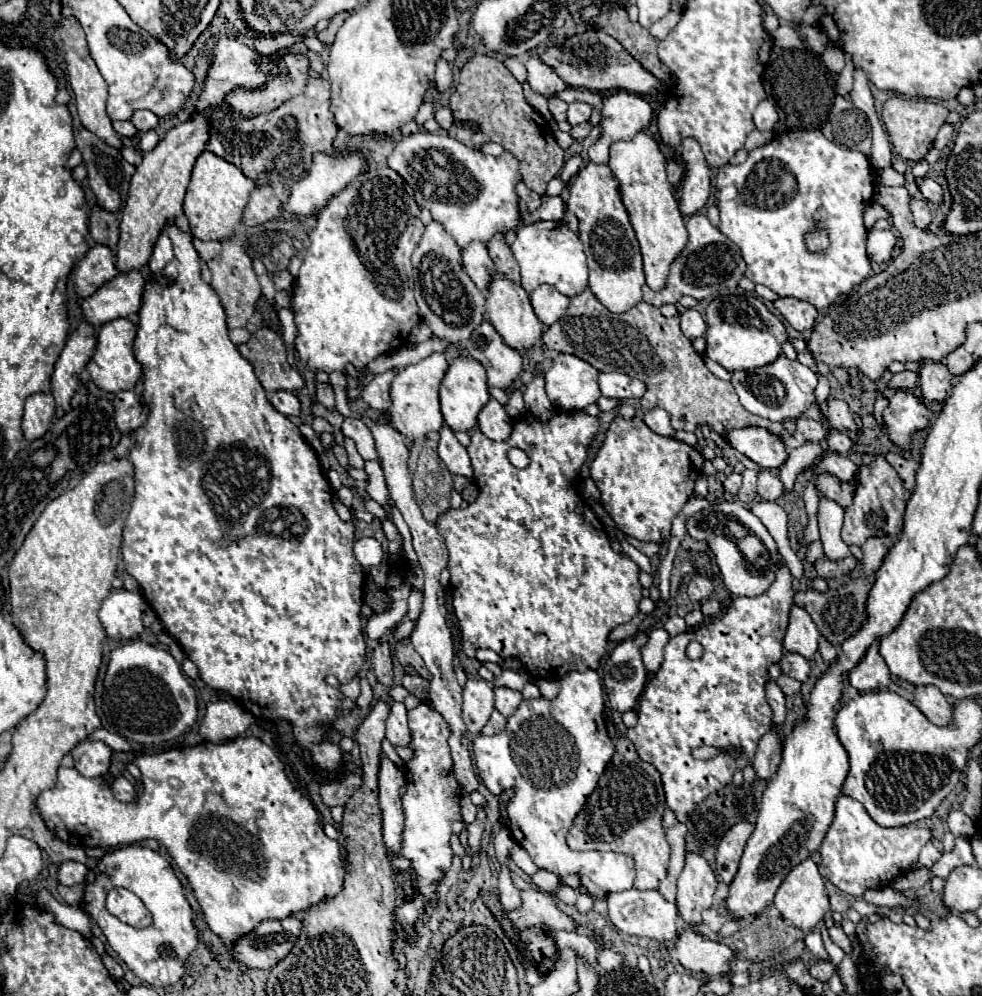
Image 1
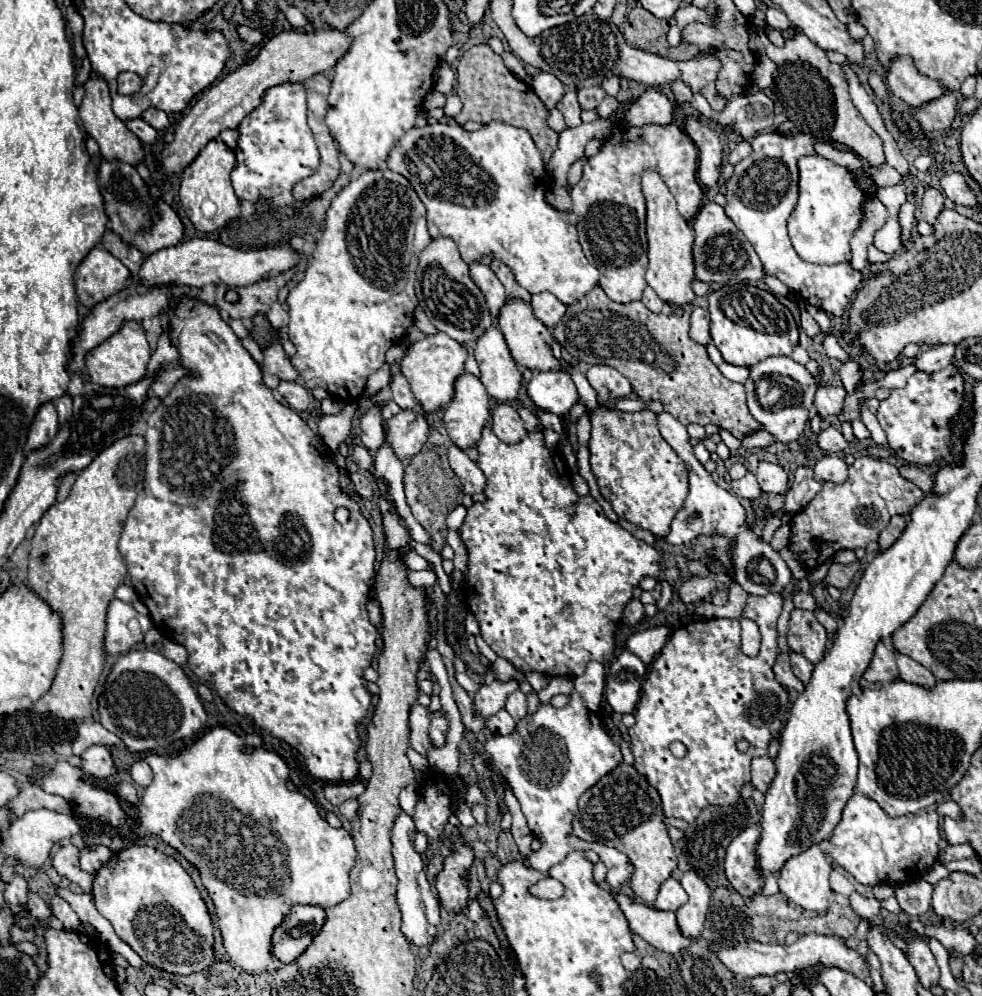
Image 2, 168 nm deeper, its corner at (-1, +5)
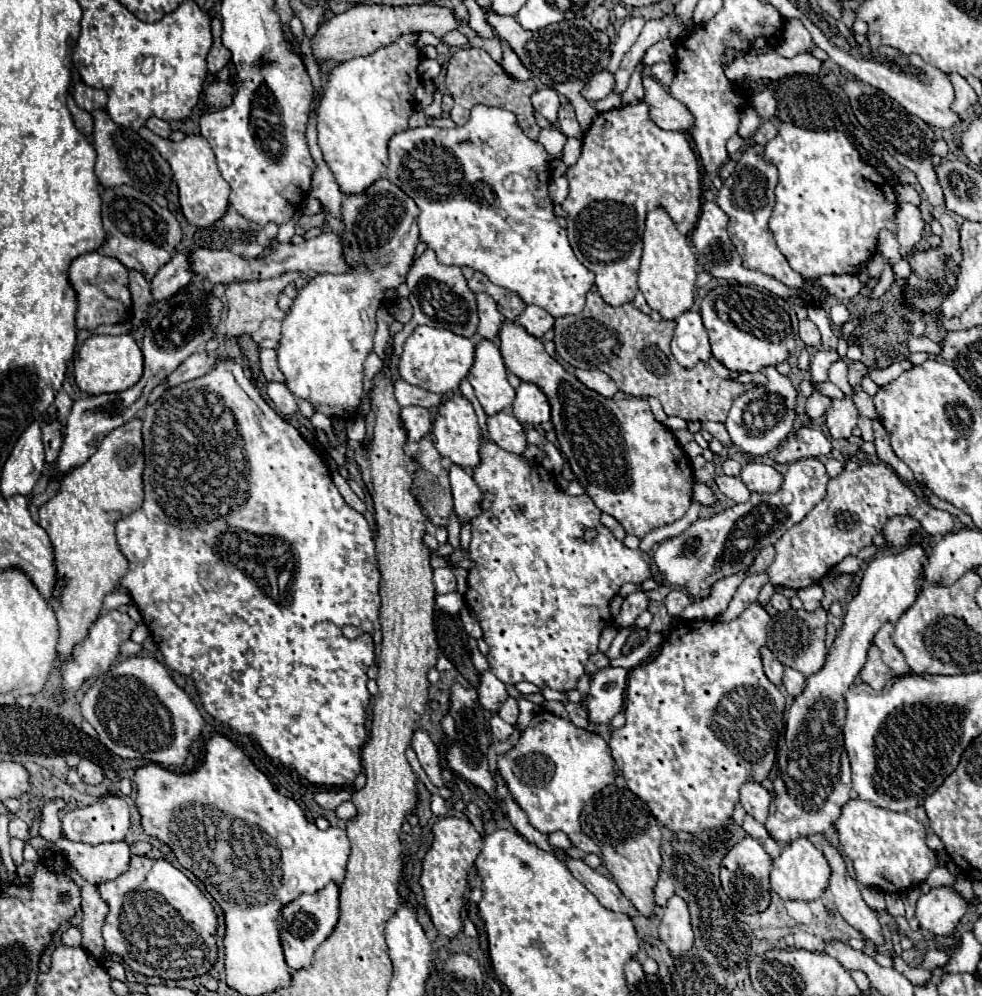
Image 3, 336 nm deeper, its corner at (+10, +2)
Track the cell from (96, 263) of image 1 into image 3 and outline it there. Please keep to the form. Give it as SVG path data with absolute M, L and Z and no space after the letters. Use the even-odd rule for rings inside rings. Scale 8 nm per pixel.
M97 251L79 255L69 267L69 283L77 297L75 321L79 329L95 329L97 325L115 325L131 309L131 295L127 289L127 267L117 259Z

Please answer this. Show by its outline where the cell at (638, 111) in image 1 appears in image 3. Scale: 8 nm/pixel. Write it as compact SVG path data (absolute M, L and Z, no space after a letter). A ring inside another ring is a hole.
M643 77L643 87L643 101L649 105L649 117L657 127L687 131L693 125L691 113L677 99L673 99L653 77Z

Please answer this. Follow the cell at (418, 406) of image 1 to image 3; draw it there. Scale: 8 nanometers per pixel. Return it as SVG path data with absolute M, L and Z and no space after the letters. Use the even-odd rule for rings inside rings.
M423 325L423 327L417 327L407 337L403 345L403 353L397 359L397 373L409 385L429 389L431 393L451 395L459 389L461 379L469 373L473 365L473 353L475 353L475 343L471 339L455 335L447 329L435 329L435 327Z

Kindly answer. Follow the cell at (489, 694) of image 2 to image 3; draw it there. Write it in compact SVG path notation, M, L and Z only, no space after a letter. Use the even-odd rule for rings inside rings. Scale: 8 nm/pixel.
M485 671L481 675L481 683L479 683L479 689L477 689L477 695L479 695L479 705L487 711L497 711L505 699L507 699L507 691L505 691L505 685L491 673L491 671Z

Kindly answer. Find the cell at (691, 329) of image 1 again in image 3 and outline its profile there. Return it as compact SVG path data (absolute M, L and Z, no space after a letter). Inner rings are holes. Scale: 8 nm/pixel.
M687 311L675 323L677 329L671 341L671 353L679 365L693 367L697 361L709 361L711 347L701 315L697 311Z

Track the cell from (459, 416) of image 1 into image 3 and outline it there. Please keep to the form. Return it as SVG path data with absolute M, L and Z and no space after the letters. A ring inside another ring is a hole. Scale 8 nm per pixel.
M451 395L447 397L437 411L433 429L433 443L437 451L443 457L449 457L459 467L477 467L479 465L479 439L481 439L481 427L477 425L477 415L471 405L471 401L463 395Z

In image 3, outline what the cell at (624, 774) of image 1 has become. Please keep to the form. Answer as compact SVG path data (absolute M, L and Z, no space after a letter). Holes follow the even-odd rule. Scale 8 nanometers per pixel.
M607 785L599 795L595 795L581 811L579 825L587 837L591 837L603 851L603 861L613 875L613 881L623 891L623 895L637 907L643 917L653 915L653 887L661 869L661 831L657 819L651 815L649 807L627 787Z

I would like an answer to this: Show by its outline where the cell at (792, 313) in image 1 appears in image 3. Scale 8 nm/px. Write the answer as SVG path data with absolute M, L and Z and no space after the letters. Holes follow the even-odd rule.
M803 319L799 321L799 337L805 345L813 345L813 347L819 347L821 345L821 337L819 337L819 331L815 327L815 323L811 323L809 319Z

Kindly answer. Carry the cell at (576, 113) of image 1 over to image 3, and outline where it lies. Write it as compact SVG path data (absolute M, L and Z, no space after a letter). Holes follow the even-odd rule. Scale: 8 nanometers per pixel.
M603 71L603 73L597 73L581 91L581 95L595 103L599 99L605 99L609 93L613 91L613 75L609 71Z

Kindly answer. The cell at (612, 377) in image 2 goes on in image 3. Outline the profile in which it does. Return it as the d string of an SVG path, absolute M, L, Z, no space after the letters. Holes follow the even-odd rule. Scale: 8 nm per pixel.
M577 369L577 371L575 371L575 377L577 377L585 387L597 391L597 393L603 395L603 397L609 397L609 399L611 399L611 397L617 393L615 381L613 381L609 375L605 375L603 371L599 371L599 369L589 369L589 371Z

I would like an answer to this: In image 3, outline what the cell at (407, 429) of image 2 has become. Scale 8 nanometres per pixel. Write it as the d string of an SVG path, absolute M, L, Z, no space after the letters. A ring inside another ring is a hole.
M423 407L401 409L401 425L407 431L407 443L417 443L431 429L429 409L423 409Z

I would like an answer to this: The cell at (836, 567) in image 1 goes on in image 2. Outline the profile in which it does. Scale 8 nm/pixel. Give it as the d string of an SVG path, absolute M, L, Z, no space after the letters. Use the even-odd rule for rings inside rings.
M832 562L830 568L828 568L828 572L826 572L824 582L828 586L834 586L834 588L844 590L844 588L850 586L850 582L852 582L852 578L854 578L854 574L858 570L860 570L860 562L854 562L854 564L848 564L848 566L842 566L842 564Z

